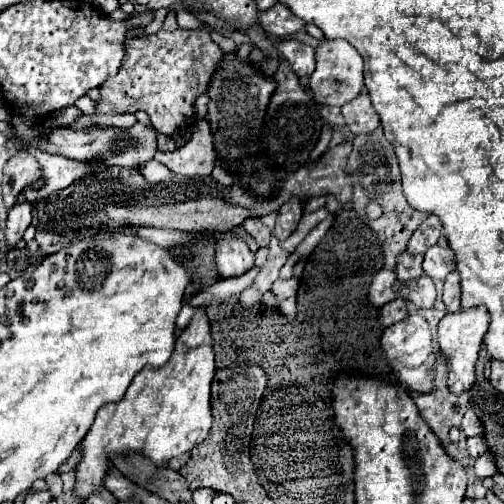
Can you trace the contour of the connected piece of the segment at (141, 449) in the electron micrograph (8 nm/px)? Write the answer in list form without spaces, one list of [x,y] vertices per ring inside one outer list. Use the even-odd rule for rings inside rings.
[[[198,312],[190,326],[178,336],[172,358],[160,370],[144,368],[136,374],[120,402],[98,410],[92,428],[80,442],[82,460],[74,468],[74,496],[84,502],[90,494],[104,488],[104,478],[112,470],[112,454],[136,452],[150,458],[156,468],[166,468],[170,458],[198,446],[212,426],[210,384],[214,372],[210,322],[204,312]]]

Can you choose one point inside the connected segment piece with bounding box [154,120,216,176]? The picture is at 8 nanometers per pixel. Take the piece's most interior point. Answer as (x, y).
(196, 158)

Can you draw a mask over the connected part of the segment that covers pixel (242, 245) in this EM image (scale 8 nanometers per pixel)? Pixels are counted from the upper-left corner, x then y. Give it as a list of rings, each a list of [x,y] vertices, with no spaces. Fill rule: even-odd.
[[[218,234],[216,246],[216,264],[222,278],[238,278],[254,266],[254,254],[248,244],[232,234]]]

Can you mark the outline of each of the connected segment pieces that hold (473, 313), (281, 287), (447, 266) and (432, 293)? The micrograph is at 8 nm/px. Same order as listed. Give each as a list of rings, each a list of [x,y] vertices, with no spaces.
[[[474,306],[468,310],[460,310],[454,314],[446,314],[440,322],[438,322],[438,346],[440,346],[440,354],[448,364],[448,388],[454,394],[462,394],[464,390],[468,390],[476,376],[474,376],[474,366],[478,360],[478,350],[482,346],[482,338],[488,330],[488,312],[482,306]]]
[[[291,277],[289,279],[278,279],[273,285],[271,291],[274,292],[276,298],[278,298],[278,304],[286,298],[296,296],[299,289],[299,279]]]
[[[432,246],[424,254],[424,274],[428,274],[432,280],[444,280],[448,272],[456,268],[456,256],[450,248]]]
[[[420,276],[414,284],[410,284],[410,300],[422,308],[428,310],[436,302],[436,286],[428,276]]]

